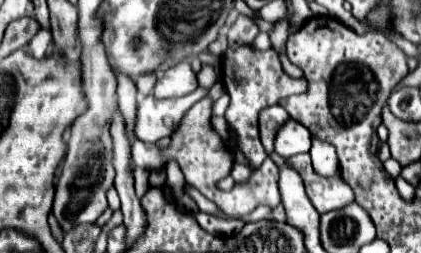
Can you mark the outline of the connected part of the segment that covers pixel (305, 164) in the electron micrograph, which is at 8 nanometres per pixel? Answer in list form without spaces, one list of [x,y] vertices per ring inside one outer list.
[[[301,153],[295,155],[291,159],[287,159],[297,171],[301,171],[303,181],[305,181],[305,189],[307,189],[307,197],[311,199],[313,207],[319,213],[327,213],[327,211],[335,211],[341,209],[341,205],[349,205],[351,201],[355,201],[351,187],[339,177],[321,177],[313,171],[311,167],[311,157],[309,153]]]

